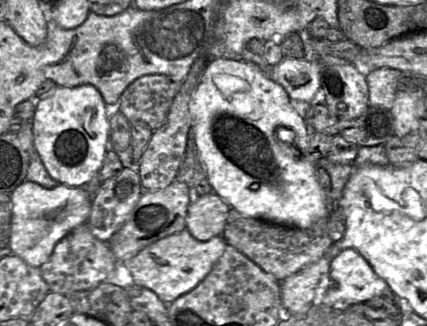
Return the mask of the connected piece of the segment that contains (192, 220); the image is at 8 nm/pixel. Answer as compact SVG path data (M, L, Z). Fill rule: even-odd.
M215 192L193 201L187 211L186 229L199 241L221 236L231 207Z

